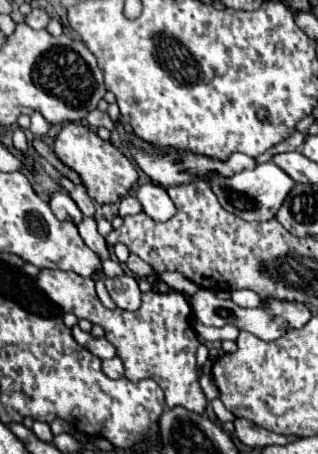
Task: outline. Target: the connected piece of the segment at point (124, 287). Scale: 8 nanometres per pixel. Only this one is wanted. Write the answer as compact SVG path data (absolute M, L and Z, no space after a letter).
M121 274L115 278L105 278L105 286L115 300L115 304L123 310L139 310L141 306L141 290L133 276Z

